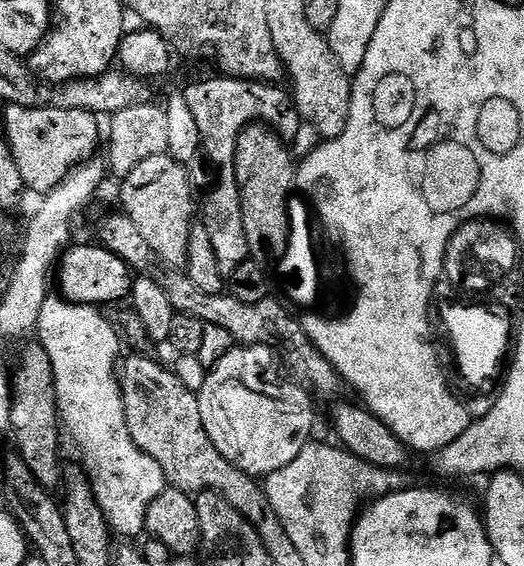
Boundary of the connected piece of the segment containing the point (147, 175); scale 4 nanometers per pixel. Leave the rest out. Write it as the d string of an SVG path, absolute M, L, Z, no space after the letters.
M159 155L144 159L140 167L125 174L122 181L121 212L136 223L147 250L159 257L166 267L185 266L188 255L190 227L196 217L196 201L190 190L190 177L181 164L169 155Z

